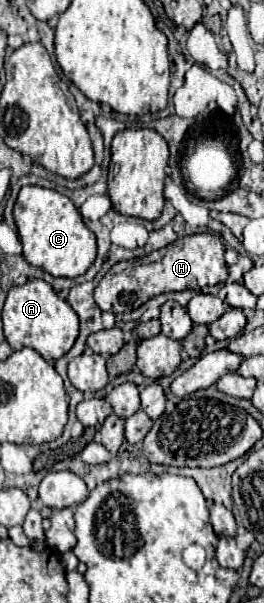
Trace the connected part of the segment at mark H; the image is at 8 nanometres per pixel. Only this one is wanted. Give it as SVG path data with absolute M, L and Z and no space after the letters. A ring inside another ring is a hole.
M191 234L175 240L173 244L155 250L143 258L123 260L115 264L95 288L95 302L103 312L131 312L139 308L149 298L163 292L179 290L201 290L205 286L215 286L225 282L229 272L225 264L225 246L217 234Z

